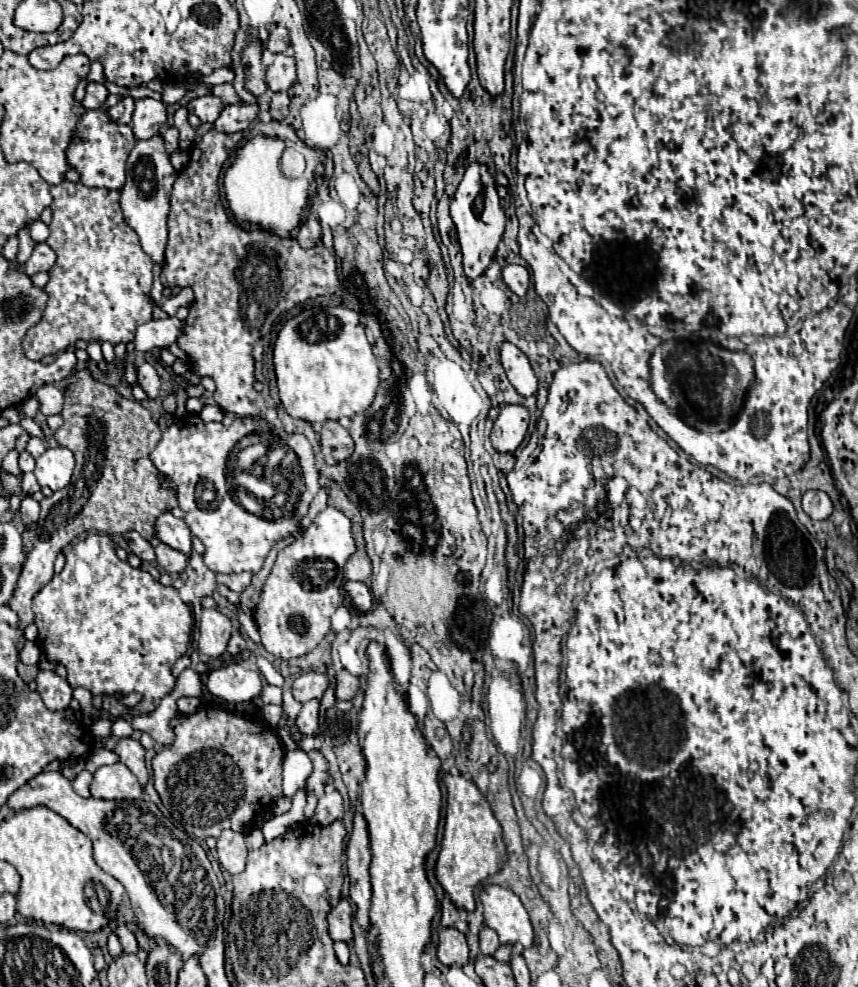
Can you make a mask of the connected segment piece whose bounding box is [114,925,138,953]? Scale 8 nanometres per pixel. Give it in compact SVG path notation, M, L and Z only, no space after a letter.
M118 925L114 933L118 935L118 939L120 939L120 943L122 943L124 951L132 951L132 953L136 953L136 951L138 951L136 937L134 937L134 933L132 933L132 931L130 931L126 925Z

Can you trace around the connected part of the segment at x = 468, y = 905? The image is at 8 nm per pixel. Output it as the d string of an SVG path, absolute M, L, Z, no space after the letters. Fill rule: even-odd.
M444 775L442 781L448 789L446 825L444 825L442 849L436 861L434 875L458 909L474 911L476 885L484 881L488 875L494 875L496 871L500 871L500 867L506 861L506 847L502 843L502 827L492 815L490 805L486 803L478 787L474 787L472 781L464 779L462 775L458 777Z

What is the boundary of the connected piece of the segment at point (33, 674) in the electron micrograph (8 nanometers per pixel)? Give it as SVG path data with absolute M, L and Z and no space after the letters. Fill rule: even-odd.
M18 663L18 675L22 677L22 681L24 681L24 683L32 683L32 681L38 677L38 671L40 671L40 667L38 667L38 665L28 667L28 665Z

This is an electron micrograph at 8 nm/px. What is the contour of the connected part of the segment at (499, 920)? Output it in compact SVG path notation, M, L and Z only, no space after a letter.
M484 885L480 901L484 905L484 921L498 933L500 943L522 943L524 947L534 943L530 917L522 901L510 889L500 885Z

